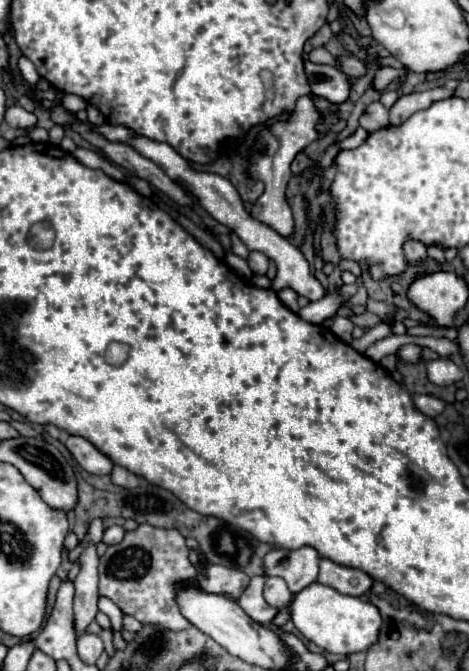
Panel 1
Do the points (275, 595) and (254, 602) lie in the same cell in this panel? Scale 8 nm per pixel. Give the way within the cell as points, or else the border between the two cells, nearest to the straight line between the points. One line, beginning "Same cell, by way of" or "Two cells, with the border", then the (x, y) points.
Two cells, with the border (268, 577), (264, 586), (264, 598), (270, 606), (279, 609), (279, 614), (272, 622)

